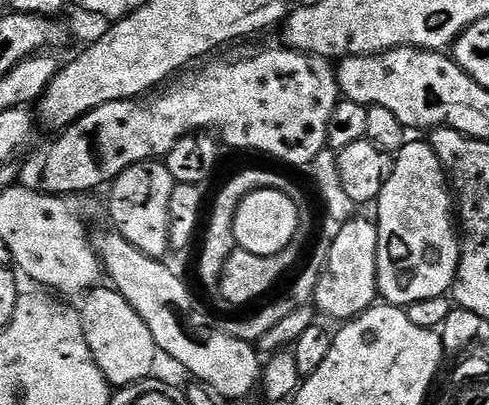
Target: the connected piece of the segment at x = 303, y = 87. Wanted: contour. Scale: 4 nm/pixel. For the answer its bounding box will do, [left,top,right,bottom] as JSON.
[42,45,341,197]

